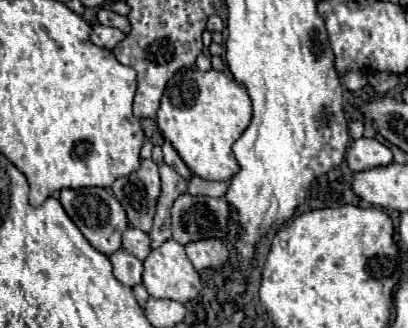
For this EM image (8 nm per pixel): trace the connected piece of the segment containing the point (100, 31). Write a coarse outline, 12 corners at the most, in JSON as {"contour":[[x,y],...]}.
{"contour":[[92,25],[90,41],[112,49],[126,35],[114,27]]}

